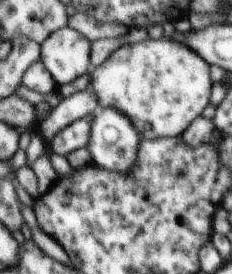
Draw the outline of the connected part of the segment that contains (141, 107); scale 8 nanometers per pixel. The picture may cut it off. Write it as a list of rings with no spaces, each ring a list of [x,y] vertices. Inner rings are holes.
[[[167,37],[159,40],[148,38],[120,46],[104,63],[90,71],[89,89],[97,97],[100,108],[114,108],[129,116],[144,139],[178,138],[210,103],[214,83],[209,71],[209,63],[188,46]]]

